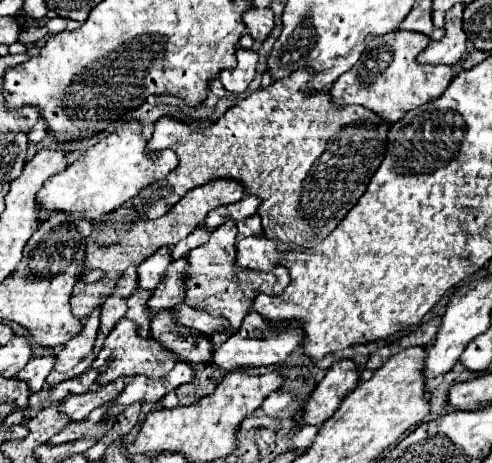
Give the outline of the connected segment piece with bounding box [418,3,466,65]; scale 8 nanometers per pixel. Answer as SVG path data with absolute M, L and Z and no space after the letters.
M456 5L444 17L444 37L440 41L430 41L428 47L418 55L422 65L456 65L466 51L466 33L462 31L462 11L464 5Z

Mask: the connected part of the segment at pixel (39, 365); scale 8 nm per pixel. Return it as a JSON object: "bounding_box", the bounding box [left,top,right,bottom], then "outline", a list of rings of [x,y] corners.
{"bounding_box":[14,357,54,393],"outline":[[[40,357],[40,359],[32,359],[28,361],[28,365],[20,371],[20,375],[16,375],[14,379],[26,381],[30,393],[38,393],[44,387],[44,381],[48,377],[48,373],[54,367],[54,357]]]}

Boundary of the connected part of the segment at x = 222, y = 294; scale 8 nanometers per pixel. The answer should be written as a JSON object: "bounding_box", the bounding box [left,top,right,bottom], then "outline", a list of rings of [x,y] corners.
{"bounding_box":[184,219,288,331],"outline":[[[228,219],[224,225],[220,225],[218,229],[214,229],[210,233],[210,239],[192,249],[186,257],[188,261],[188,269],[184,273],[184,283],[186,283],[186,299],[184,303],[188,307],[200,309],[200,311],[210,311],[212,315],[224,317],[230,321],[232,329],[236,331],[242,323],[242,319],[246,317],[246,313],[250,311],[250,305],[254,301],[254,297],[258,293],[268,293],[268,295],[280,295],[288,283],[288,271],[284,267],[274,267],[270,273],[262,273],[262,271],[252,271],[252,275],[248,277],[248,273],[234,273],[236,267],[236,247],[234,247],[234,239],[236,239],[236,221]]]}

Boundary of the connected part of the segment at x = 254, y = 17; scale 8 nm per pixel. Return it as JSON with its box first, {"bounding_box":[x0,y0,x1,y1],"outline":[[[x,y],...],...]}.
{"bounding_box":[244,9,274,43],"outline":[[[248,9],[244,13],[244,25],[254,41],[262,43],[266,35],[274,29],[274,13],[270,9]]]}

